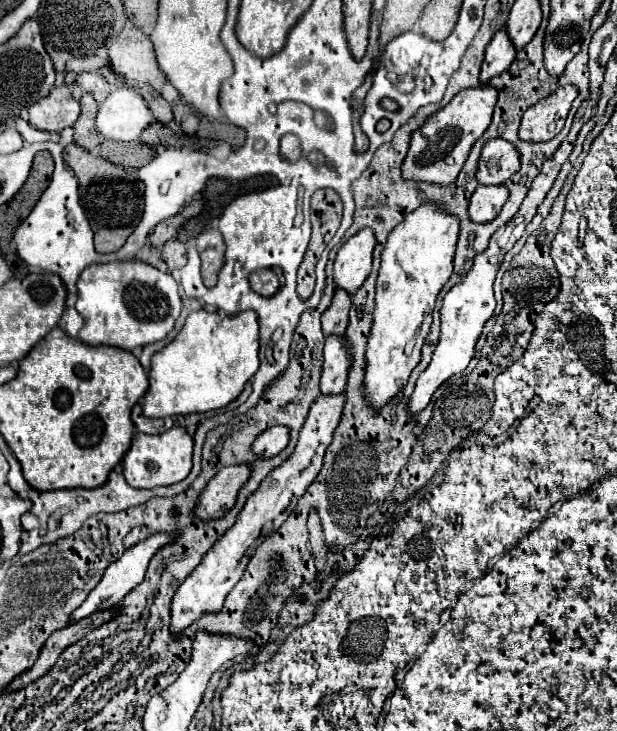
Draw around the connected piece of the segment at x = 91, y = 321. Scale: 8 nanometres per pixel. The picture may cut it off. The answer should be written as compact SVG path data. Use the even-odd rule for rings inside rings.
M142 261L88 265L78 279L76 309L84 317L78 339L88 345L112 345L130 351L164 339L174 329L180 307L178 283L170 273Z

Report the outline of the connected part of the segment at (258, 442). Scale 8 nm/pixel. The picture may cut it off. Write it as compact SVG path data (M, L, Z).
M276 425L276 427L270 427L268 431L260 433L254 439L252 453L258 459L270 459L270 457L278 455L286 445L288 445L288 429L284 429L282 425Z

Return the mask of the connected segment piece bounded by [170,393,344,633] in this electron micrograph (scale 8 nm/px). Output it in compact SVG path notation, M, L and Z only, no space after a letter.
M344 393L336 397L318 397L310 413L300 429L296 449L292 455L274 471L266 475L266 479L260 483L260 487L246 499L246 505L236 517L236 523L208 549L208 553L202 557L200 565L186 577L186 581L178 587L174 599L172 599L172 623L170 629L174 633L184 631L192 621L196 621L204 611L220 611L226 595L232 591L232 587L240 581L248 559L254 555L256 547L272 533L280 529L284 519L290 515L290 511L296 507L300 495L308 489L308 485L316 479L322 467L322 457L332 441L332 433L340 423L340 411L344 405Z

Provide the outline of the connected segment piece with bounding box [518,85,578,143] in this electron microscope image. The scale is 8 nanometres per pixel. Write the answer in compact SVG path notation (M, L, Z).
M568 85L568 87L560 87L548 99L532 105L522 117L518 137L522 141L532 141L532 143L550 141L554 135L562 131L566 115L576 97L578 97L578 89Z

